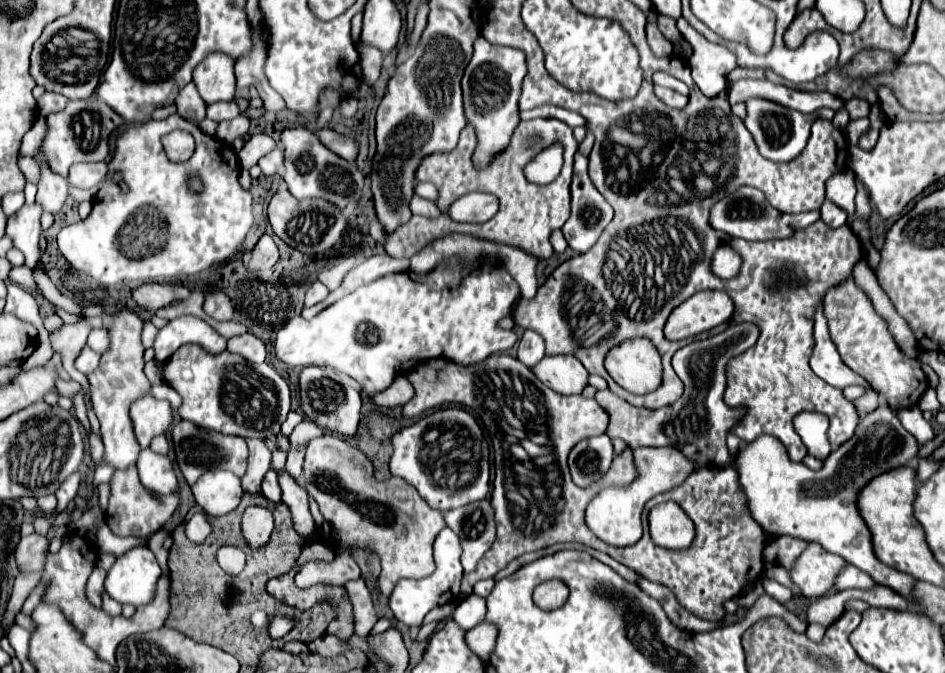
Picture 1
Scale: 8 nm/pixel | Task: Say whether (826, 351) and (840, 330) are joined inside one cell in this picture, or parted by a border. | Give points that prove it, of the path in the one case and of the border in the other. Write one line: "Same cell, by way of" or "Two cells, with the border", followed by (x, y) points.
Two cells, with the border (821, 301), (823, 302), (825, 317), (828, 321), (829, 333), (839, 350), (843, 363), (855, 373), (861, 374), (861, 377), (868, 381), (871, 387)

